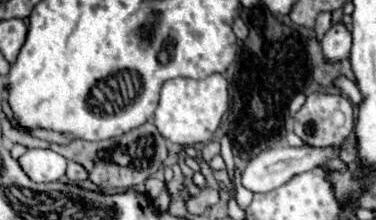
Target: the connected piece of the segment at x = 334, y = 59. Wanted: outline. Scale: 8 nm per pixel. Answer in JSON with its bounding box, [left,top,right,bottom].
[320,25,352,63]

